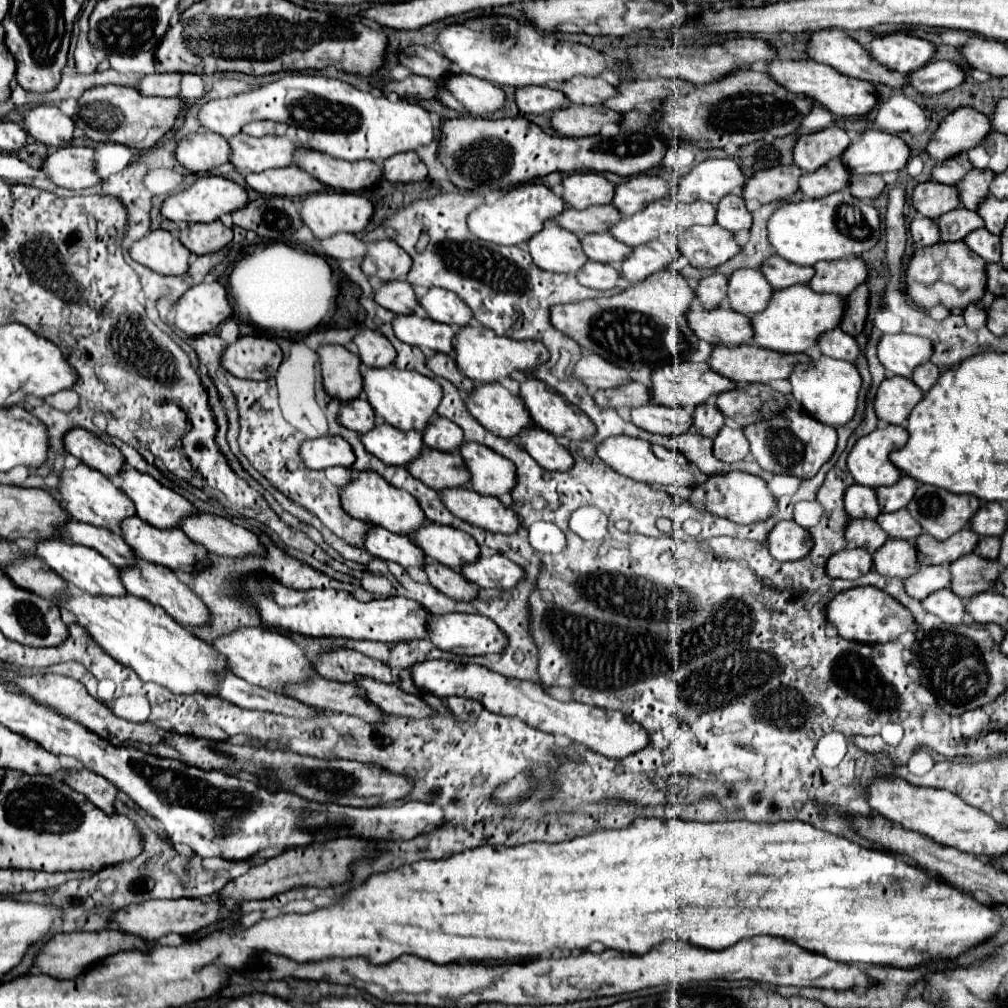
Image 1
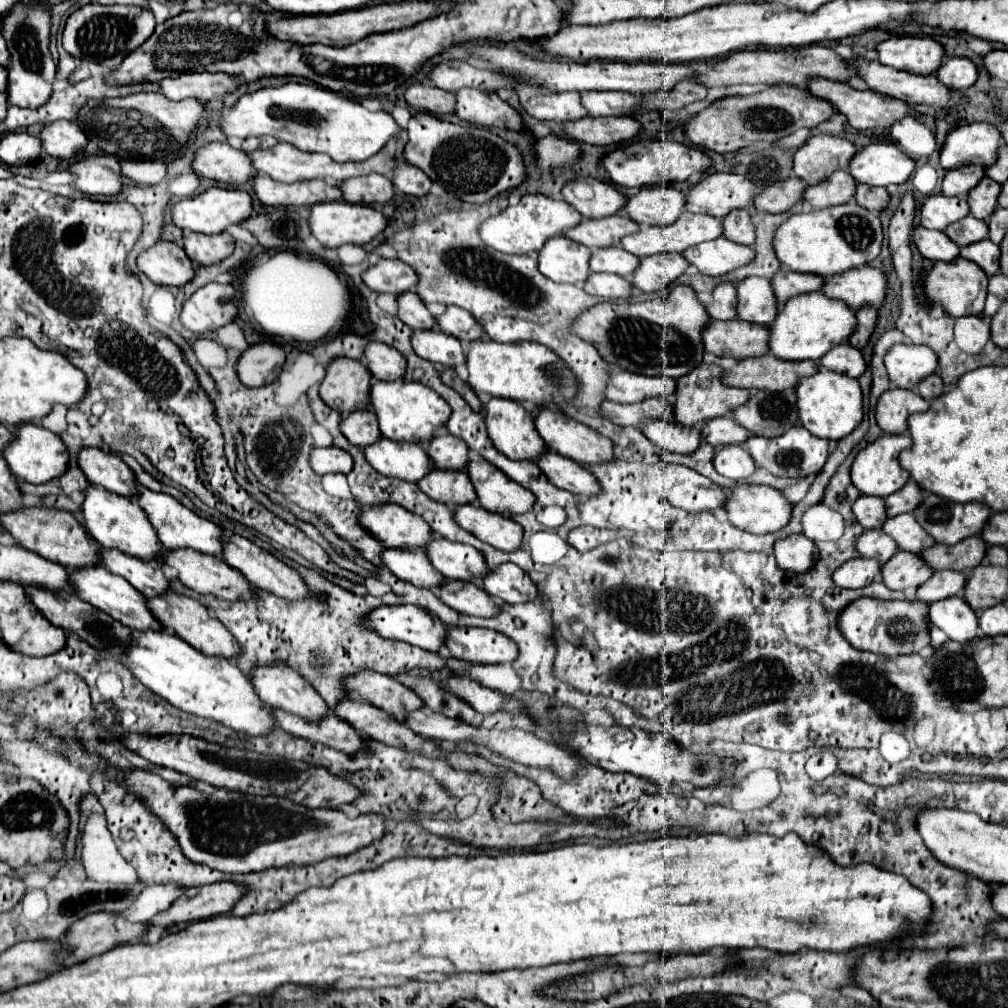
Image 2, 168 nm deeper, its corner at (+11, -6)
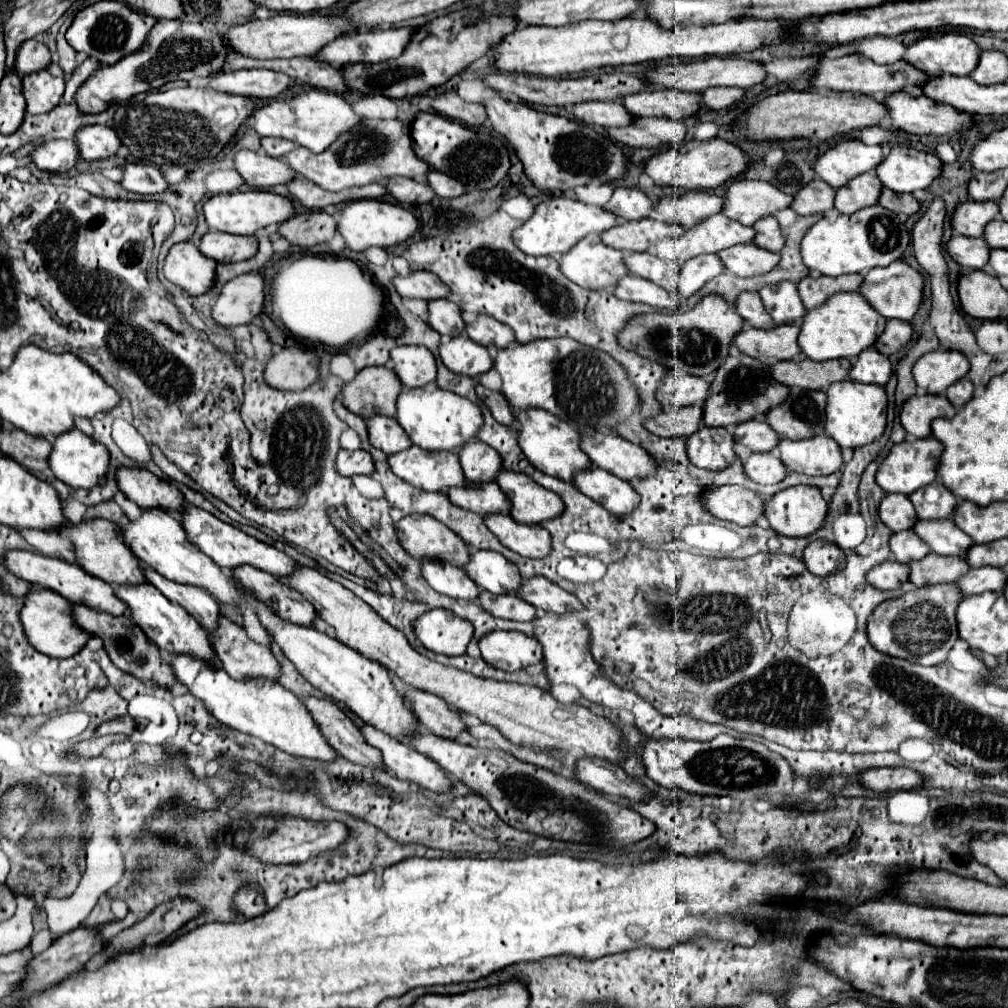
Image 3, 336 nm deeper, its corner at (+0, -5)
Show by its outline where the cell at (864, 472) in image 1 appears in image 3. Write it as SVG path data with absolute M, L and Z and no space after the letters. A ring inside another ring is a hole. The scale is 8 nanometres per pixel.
M911 438L905 440L889 452L889 456L883 460L879 472L877 472L877 484L887 492L899 492L899 494L913 494L919 488L925 488L937 478L937 464L943 454L943 444L937 438Z

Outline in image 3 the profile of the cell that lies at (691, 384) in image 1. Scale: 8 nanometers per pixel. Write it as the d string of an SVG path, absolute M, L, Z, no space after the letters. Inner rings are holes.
M729 356L727 362L717 370L711 382L709 400L705 402L705 408L703 408L705 410L703 422L707 426L735 428L741 422L765 416L771 408L783 404L785 398L789 398L787 386L773 378L767 362L751 356L741 356L741 358Z

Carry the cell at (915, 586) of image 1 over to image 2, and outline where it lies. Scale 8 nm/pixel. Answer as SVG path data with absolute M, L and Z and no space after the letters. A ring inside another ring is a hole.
M934 571L934 575L916 589L916 599L924 603L934 603L946 597L962 595L962 581L966 581L964 573L950 573L950 571Z

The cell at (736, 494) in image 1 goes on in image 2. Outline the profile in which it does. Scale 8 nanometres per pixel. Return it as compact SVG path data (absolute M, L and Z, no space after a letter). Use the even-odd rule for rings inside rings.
M738 483L730 489L730 493L726 495L726 501L724 501L724 509L728 513L728 521L742 529L742 531L748 531L748 533L756 533L756 535L762 535L762 533L774 533L778 529L782 529L788 519L790 519L790 509L792 505L772 487L762 487L762 485L748 485L748 483Z

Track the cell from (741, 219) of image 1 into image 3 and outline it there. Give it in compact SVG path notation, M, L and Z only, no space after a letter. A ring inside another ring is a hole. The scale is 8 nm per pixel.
M767 216L765 220L759 220L753 228L757 232L755 244L759 248L771 250L771 252L781 252L781 248L785 246L785 236L783 236L783 232L781 232L779 222L777 222L775 216Z

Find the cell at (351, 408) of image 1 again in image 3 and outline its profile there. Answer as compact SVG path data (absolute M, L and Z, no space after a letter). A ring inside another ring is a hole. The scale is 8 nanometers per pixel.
M373 416L373 418L367 418L365 422L367 422L371 444L383 450L385 454L395 454L395 452L403 452L411 448L413 442L409 442L409 436L401 430L395 418Z

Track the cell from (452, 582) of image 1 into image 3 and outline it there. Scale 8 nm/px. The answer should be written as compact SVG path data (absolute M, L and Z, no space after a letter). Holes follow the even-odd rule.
M481 592L479 596L479 604L491 612L497 618L505 618L505 620L517 620L517 622L529 622L537 618L537 610L535 606L527 604L523 598L519 596L511 596L511 594L501 594L495 596L491 592Z

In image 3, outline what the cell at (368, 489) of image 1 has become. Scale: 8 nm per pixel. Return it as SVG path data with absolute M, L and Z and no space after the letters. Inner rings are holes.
M411 514L401 518L397 522L397 536L401 540L401 546L413 558L427 558L465 566L471 556L471 550L463 542L463 538L439 520L433 520L431 516Z

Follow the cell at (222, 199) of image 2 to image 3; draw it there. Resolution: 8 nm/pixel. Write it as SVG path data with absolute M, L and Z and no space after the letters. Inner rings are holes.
M241 190L233 194L219 194L205 202L203 206L209 230L229 232L229 234L245 234L253 236L257 230L267 228L271 224L281 224L297 214L295 204L287 196L279 196L269 190Z

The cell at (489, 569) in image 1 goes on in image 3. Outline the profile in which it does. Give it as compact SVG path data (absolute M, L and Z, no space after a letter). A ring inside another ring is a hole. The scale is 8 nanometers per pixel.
M537 576L537 578L529 578L523 580L519 594L525 602L533 604L539 610L545 612L555 612L555 614L567 614L567 612L577 612L583 610L583 604L577 604L577 596L571 592L565 592L563 588L559 588L555 582Z

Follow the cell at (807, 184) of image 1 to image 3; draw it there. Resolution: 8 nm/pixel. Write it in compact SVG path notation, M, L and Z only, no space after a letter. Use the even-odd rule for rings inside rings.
M875 172L861 174L861 176L853 178L853 182L845 184L843 188L837 188L835 208L841 214L853 214L861 208L877 204L881 190L883 190L883 184Z

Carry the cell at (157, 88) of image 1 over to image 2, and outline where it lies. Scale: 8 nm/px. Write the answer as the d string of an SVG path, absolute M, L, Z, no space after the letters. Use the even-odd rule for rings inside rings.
M182 73L180 77L166 77L158 83L160 93L168 99L196 99L196 101L210 101L218 95L236 91L238 79L226 77L224 73Z

